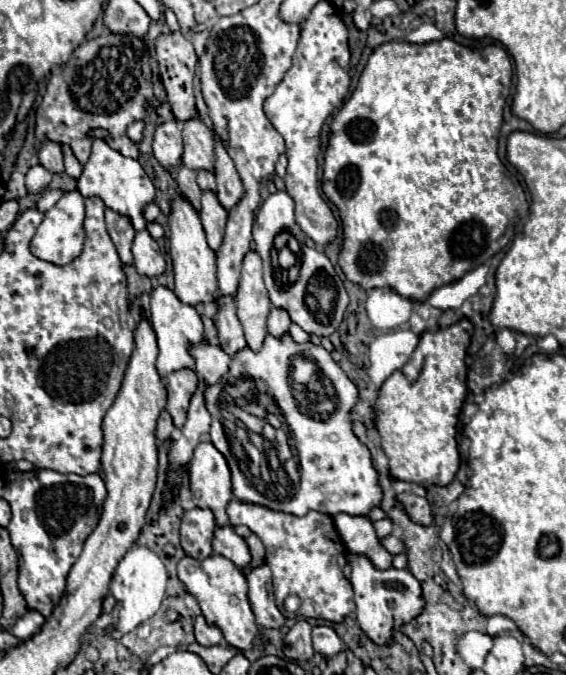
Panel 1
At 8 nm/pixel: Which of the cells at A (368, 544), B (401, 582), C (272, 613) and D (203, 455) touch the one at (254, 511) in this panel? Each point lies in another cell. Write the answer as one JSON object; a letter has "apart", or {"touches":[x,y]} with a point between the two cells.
{"A":{"touches":[339,535]},"B":{"touches":[353,595]},"C":{"touches":[272,590]},"D":{"touches":[226,511]}}

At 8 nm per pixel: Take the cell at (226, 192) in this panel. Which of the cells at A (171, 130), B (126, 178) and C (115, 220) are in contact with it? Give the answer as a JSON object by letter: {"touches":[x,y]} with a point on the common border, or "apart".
{"A":"apart","B":"apart","C":"apart"}

